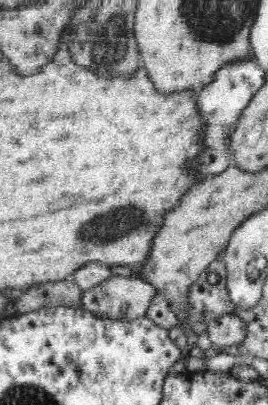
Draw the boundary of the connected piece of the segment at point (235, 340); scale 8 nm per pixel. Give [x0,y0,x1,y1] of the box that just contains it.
[207,314,247,351]

